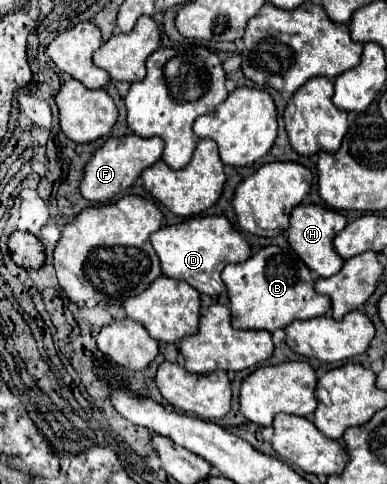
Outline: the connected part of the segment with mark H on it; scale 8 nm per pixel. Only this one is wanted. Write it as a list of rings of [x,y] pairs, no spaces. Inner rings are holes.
[[[297,205],[291,213],[289,219],[289,229],[287,229],[287,243],[291,245],[291,249],[297,253],[297,257],[301,257],[301,261],[317,275],[317,277],[331,277],[335,273],[339,273],[339,269],[343,267],[343,259],[335,253],[333,249],[333,237],[347,225],[347,219],[333,211],[333,209],[325,209],[325,207],[317,207],[317,205]]]

